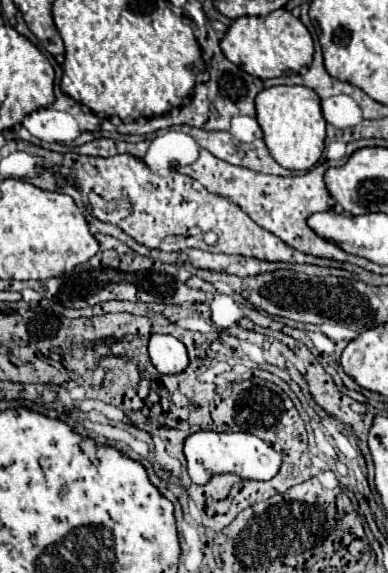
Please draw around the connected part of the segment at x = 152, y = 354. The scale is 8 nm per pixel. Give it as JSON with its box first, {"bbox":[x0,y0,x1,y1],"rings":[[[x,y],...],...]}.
{"bbox":[147,334,189,374],"rings":[[[153,334],[149,338],[147,352],[159,374],[179,374],[189,364],[185,344],[171,334]]]}

